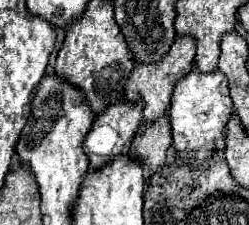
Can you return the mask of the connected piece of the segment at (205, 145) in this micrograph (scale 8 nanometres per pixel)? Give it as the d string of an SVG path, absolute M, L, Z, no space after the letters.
M193 67L173 89L171 97L171 129L173 129L173 149L185 157L191 157L197 163L213 161L211 151L223 141L227 119L233 113L233 101L229 97L227 77L215 69L209 73Z

